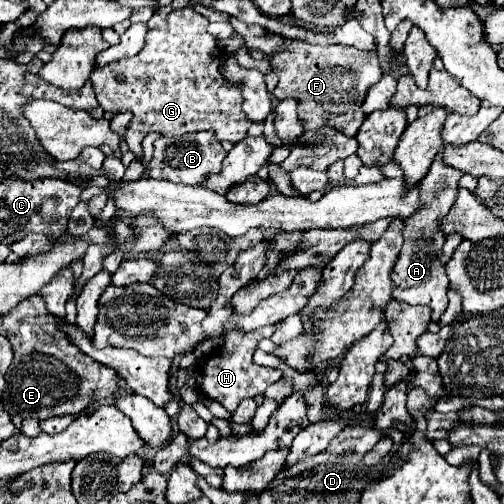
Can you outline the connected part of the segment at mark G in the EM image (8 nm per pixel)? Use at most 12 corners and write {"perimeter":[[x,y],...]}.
{"perimeter":[[192,8],[90,76],[104,110],[150,132],[246,138],[242,94]]}

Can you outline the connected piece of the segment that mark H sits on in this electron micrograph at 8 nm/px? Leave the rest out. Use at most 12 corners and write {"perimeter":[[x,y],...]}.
{"perimeter":[[276,326],[228,332],[204,360],[204,394],[234,414],[280,370],[252,362]]}

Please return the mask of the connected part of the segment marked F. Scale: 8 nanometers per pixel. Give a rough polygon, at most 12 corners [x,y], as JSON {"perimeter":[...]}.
{"perimeter":[[300,38],[268,62],[304,130],[354,138],[376,52]]}

